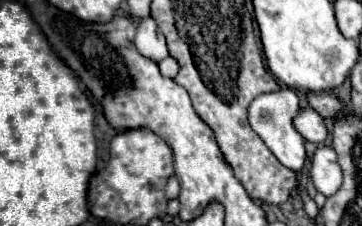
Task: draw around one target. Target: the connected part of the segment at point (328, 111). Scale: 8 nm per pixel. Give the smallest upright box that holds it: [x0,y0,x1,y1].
[308,93,342,117]

